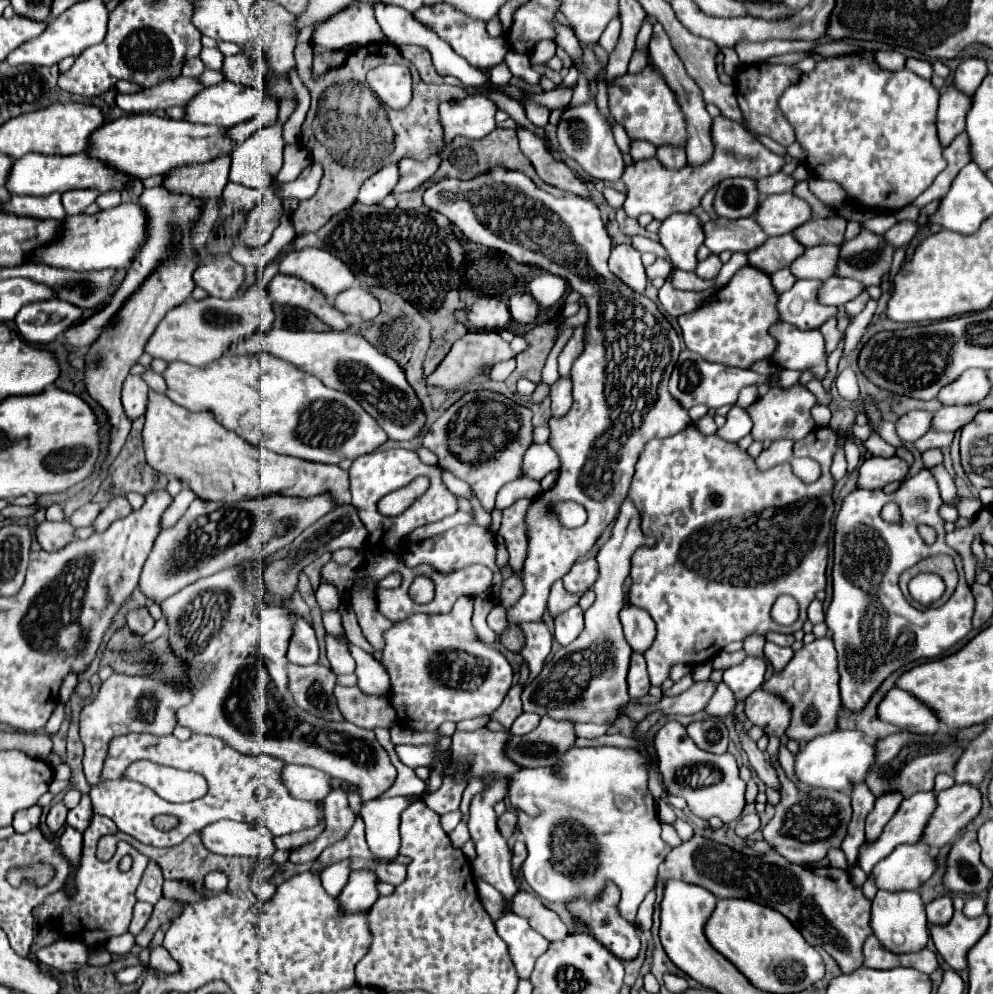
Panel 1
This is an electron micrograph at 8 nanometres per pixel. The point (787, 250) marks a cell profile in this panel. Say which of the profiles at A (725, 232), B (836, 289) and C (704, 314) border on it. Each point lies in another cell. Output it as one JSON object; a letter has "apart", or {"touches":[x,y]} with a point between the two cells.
{"A":{"touches":[760,246]},"B":"apart","C":{"touches":[760,269]}}

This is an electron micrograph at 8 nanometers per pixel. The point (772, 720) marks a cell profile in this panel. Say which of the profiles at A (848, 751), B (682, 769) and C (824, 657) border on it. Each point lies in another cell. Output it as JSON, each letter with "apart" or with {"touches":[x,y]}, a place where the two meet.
{"A":"apart","B":"apart","C":{"touches":[784,701]}}

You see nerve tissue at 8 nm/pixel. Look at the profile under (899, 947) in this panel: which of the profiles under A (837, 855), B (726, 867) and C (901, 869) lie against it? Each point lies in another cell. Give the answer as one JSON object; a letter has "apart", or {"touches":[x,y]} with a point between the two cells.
{"A":"apart","B":{"touches":[869,919]},"C":{"touches":[897,890]}}

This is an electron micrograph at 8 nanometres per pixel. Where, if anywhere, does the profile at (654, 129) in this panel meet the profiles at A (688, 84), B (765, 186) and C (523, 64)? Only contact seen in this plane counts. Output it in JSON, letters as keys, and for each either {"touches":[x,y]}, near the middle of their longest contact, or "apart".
{"A":{"touches":[676,99]},"B":"apart","C":"apart"}

